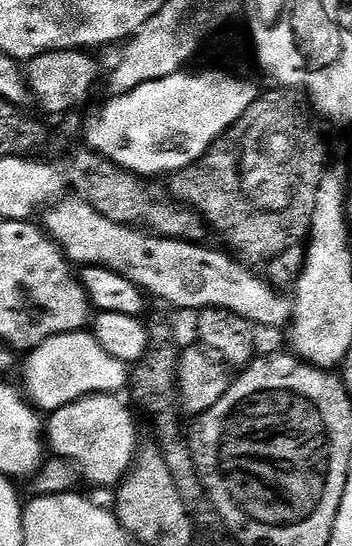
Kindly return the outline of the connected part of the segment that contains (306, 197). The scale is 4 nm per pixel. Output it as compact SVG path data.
M221 137L200 160L177 173L170 174L167 191L172 200L196 210L204 218L208 228L214 228L221 234L227 245L225 247L236 255L240 263L247 267L258 267L259 264L268 264L268 261L280 252L300 245L308 238L317 191L325 173L317 173L317 177L301 177L291 203L283 212L267 213L256 210L240 190L239 147L236 138L231 137Z

